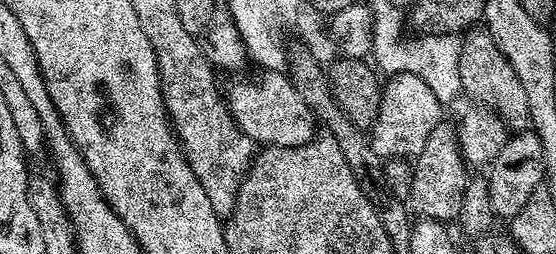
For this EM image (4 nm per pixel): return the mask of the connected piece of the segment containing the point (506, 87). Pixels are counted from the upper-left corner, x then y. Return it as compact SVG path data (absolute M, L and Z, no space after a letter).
M485 29L477 30L470 30L461 44L459 75L464 94L482 106L493 108L507 123L526 122L529 116L526 87L489 32Z

